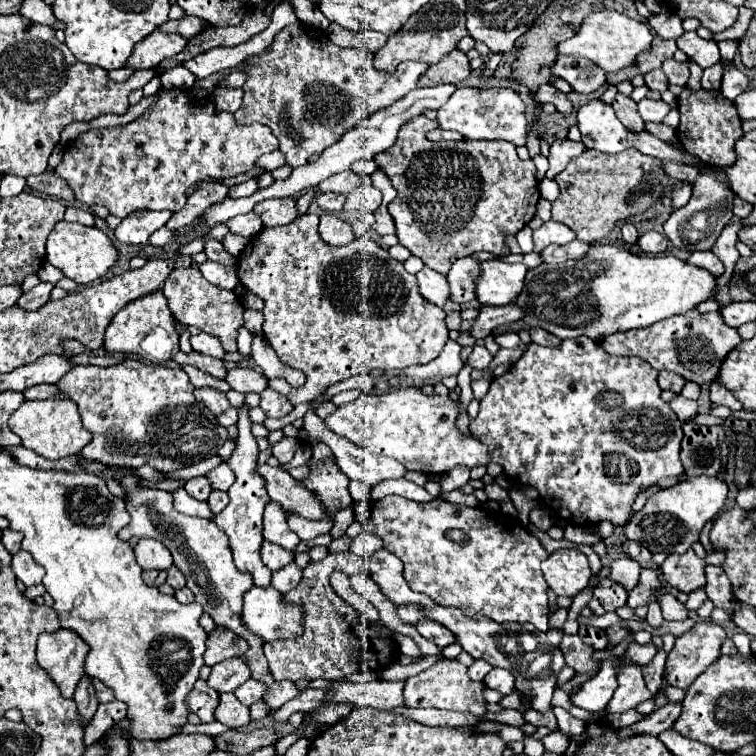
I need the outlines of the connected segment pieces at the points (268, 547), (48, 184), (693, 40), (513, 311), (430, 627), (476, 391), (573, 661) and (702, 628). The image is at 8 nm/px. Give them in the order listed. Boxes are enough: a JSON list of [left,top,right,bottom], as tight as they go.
[[261,542,293,572],[27,172,73,202],[677,32,721,68],[471,304,523,338],[415,620,457,648],[471,374,493,401],[559,634,599,674],[667,620,726,690]]

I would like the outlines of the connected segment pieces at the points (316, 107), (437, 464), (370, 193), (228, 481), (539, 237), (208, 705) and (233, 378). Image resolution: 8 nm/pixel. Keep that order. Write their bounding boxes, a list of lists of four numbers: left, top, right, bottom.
[[233,22,429,168],[325,388,489,474],[345,184,381,212],[205,462,233,490],[533,222,575,252],[185,680,219,722],[225,366,267,394]]

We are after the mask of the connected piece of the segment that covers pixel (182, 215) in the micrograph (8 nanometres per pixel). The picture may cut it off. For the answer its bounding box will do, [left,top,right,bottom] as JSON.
[165,182,229,230]

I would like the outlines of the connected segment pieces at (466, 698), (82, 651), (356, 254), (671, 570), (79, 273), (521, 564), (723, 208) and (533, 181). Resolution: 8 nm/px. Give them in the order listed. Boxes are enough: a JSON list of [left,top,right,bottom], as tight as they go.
[[403,658,487,718],[37,628,89,698],[237,214,449,406],[661,548,725,594],[47,220,117,284],[365,496,549,632],[663,174,733,252],[375,116,539,274]]

